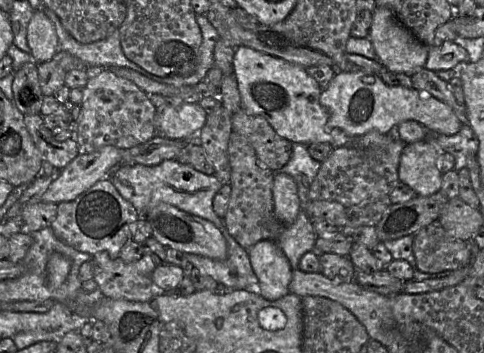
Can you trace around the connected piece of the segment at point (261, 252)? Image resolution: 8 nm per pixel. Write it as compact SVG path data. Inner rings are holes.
M261 241L249 248L247 254L259 280L261 297L276 301L290 293L293 269L277 242Z

